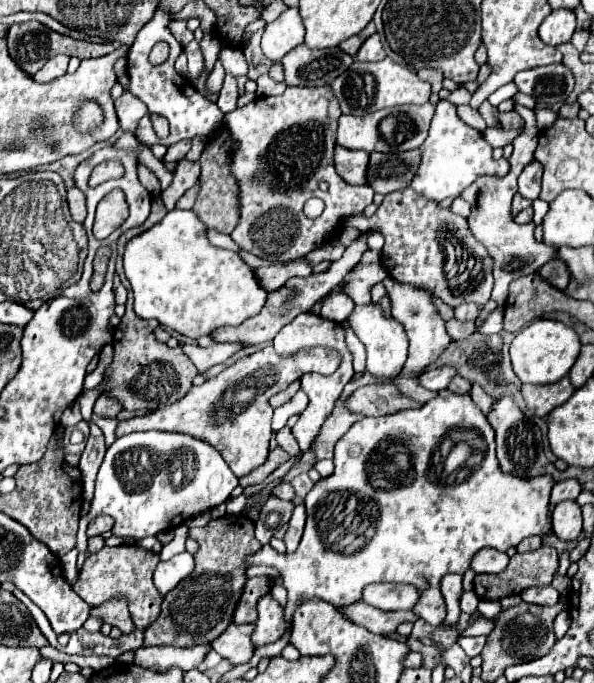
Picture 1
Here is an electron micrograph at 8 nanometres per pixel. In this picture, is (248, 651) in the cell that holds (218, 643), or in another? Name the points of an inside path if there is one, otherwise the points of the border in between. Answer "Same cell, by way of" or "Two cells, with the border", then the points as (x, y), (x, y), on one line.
Same cell, by way of (233, 652)

